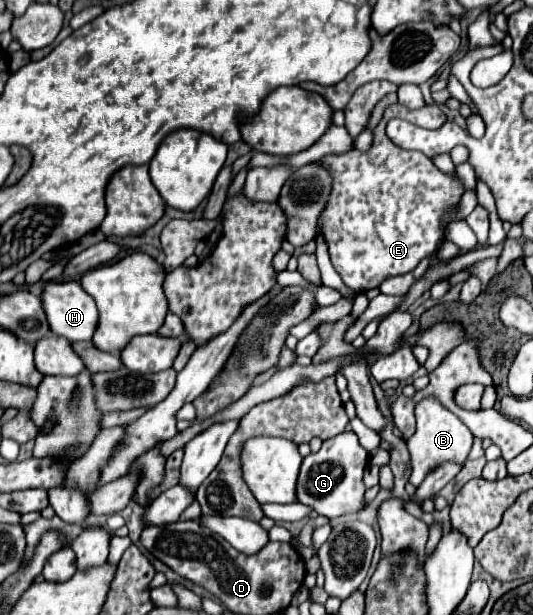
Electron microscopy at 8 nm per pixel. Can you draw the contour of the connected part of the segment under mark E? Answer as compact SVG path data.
M393 104L385 110L381 122L373 130L375 140L373 140L373 146L369 152L351 150L341 156L321 158L323 164L331 170L333 190L331 190L327 208L319 218L319 226L323 228L325 240L329 244L329 254L331 254L331 262L333 262L335 270L339 272L343 282L355 292L377 288L389 276L411 272L419 264L421 258L429 256L441 240L439 218L441 218L443 210L449 206L455 206L463 194L463 186L457 180L457 176L451 178L451 176L443 174L433 164L433 160L427 158L423 152L399 148L385 136L385 126L393 118L401 118L401 120L407 120L411 124L417 124L417 126L429 128L429 130L439 128L447 120L445 114L437 106L423 106L419 110L407 110L401 104Z

